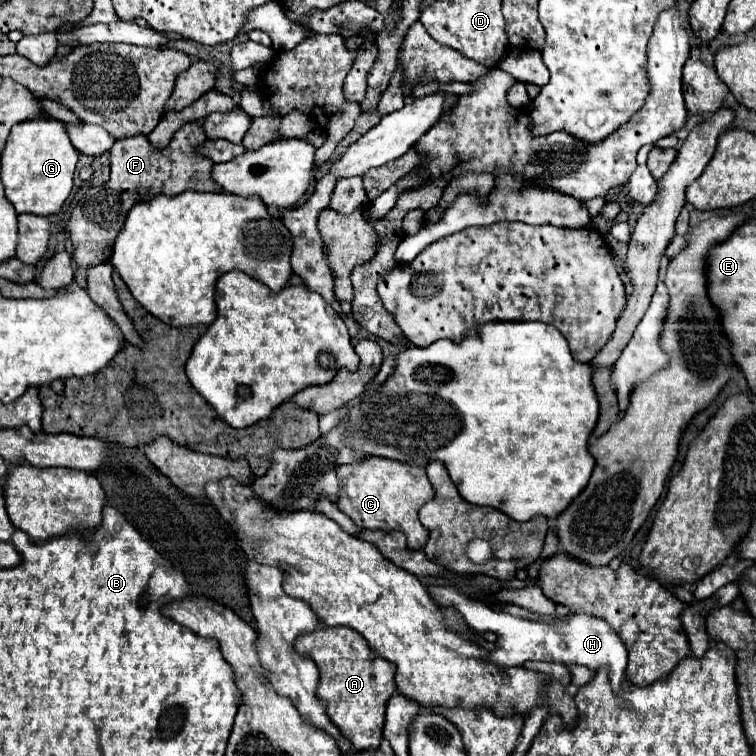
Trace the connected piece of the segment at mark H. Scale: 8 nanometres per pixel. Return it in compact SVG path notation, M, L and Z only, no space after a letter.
M430 585L427 587L428 592L436 602L442 606L455 607L467 621L467 625L477 633L485 633L485 631L493 631L497 633L497 647L495 651L489 655L489 661L501 665L501 667L517 667L523 665L525 661L559 661L559 663L575 663L575 665L585 665L589 669L599 669L603 665L609 667L609 681L615 693L621 691L621 683L623 683L623 675L625 675L625 667L627 667L627 649L625 643L613 635L613 631L609 631L609 625L603 619L597 617L589 617L583 613L571 613L569 619L565 621L551 621L547 623L537 623L537 621L525 621L521 617L509 615L503 611L495 611L487 604L478 599L471 599L466 597L461 591L443 586Z

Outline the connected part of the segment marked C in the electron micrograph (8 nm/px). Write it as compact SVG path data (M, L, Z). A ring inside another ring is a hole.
M365 457L359 463L341 465L337 469L339 495L337 507L353 519L361 529L383 529L403 531L411 549L423 549L427 543L427 529L419 521L419 509L435 497L435 491L425 475L423 467L411 467L393 459Z

